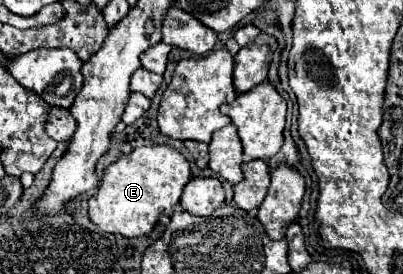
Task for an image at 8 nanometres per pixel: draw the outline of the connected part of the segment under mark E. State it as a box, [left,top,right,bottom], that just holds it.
[89,146,191,238]

